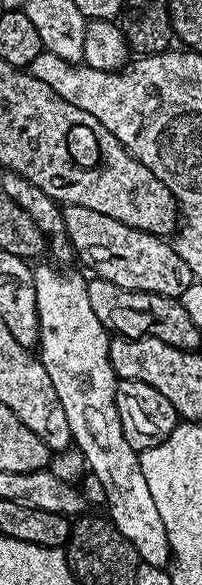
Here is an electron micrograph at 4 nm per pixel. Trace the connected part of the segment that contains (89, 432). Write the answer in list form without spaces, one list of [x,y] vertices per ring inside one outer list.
[[[57,265],[33,267],[34,287],[36,288],[36,312],[40,320],[40,332],[38,333],[38,346],[40,357],[48,377],[56,388],[56,396],[60,396],[60,404],[64,404],[64,416],[68,416],[68,428],[73,445],[85,458],[85,465],[89,473],[94,473],[96,481],[102,485],[106,493],[105,513],[136,548],[139,559],[147,566],[169,567],[172,562],[170,545],[168,544],[168,532],[164,532],[164,520],[160,520],[160,512],[156,509],[156,503],[152,500],[152,492],[148,492],[148,480],[144,480],[144,472],[138,463],[139,451],[124,440],[124,432],[120,428],[120,416],[116,412],[116,388],[119,379],[116,377],[110,363],[111,335],[96,320],[96,312],[92,312],[92,303],[88,300],[87,279],[78,274],[69,274],[69,269],[59,268]]]

